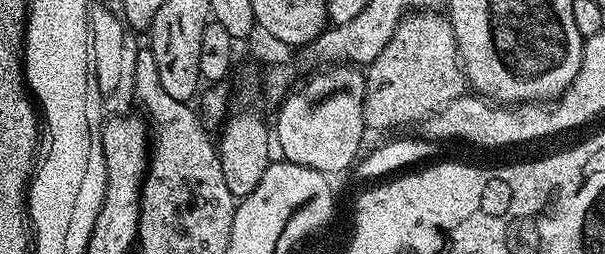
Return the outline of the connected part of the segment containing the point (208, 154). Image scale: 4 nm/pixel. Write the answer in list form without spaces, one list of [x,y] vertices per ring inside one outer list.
[[[149,47],[139,48],[134,58],[134,101],[137,108],[143,109],[141,112],[148,122],[150,134],[150,160],[146,177],[224,177],[215,138],[210,137],[202,126],[203,118],[197,112],[194,114],[187,102],[172,99],[172,95],[160,87],[160,70],[156,68],[156,59]]]

